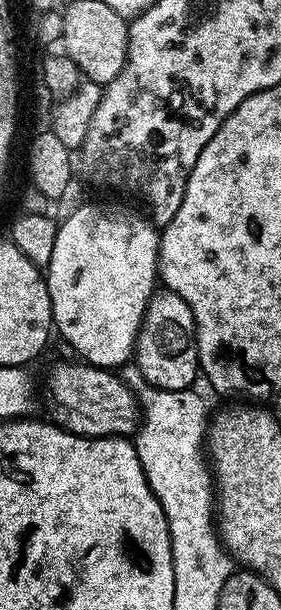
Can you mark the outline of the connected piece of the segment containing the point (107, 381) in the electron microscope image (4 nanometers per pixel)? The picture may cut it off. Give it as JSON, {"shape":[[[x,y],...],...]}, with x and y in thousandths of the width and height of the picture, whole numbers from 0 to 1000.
{"shape":[[[263,593],[267,597],[196,597],[167,625],[146,630],[146,656],[167,661],[167,675],[185,690],[278,715],[431,715],[477,716],[498,693],[502,677],[495,654],[459,639],[459,633],[438,623],[434,615],[377,603],[335,603],[306,593]]]}

